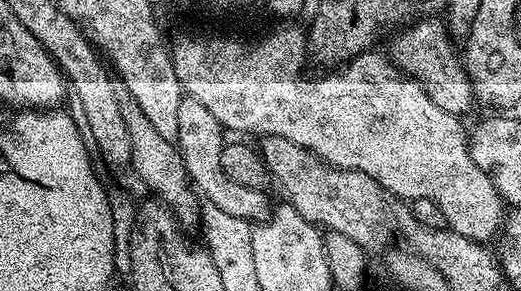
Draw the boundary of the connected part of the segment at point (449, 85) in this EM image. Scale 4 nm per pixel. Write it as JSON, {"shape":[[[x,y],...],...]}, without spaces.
{"shape":[[[430,16],[406,25],[389,42],[388,57],[409,78],[421,85],[423,92],[443,108],[443,112],[465,116],[475,103],[473,85],[465,71],[462,55],[455,47],[455,39],[449,35],[449,27],[440,17]]]}

